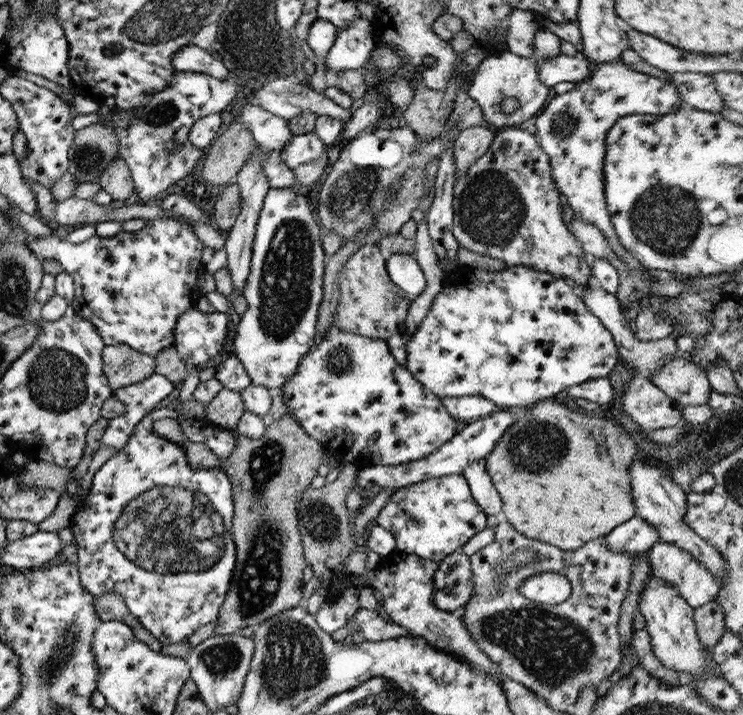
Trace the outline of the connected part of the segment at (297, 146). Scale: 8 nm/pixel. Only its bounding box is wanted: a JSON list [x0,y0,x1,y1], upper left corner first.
[277,132,326,169]

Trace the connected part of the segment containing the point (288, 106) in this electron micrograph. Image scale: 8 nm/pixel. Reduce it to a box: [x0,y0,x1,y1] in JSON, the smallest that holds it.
[254,78,352,126]

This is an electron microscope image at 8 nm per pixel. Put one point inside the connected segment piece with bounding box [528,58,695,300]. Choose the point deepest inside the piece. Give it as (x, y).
(571, 129)

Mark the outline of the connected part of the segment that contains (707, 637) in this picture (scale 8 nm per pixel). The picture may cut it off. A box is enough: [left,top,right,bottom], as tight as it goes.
[692,600,726,646]

